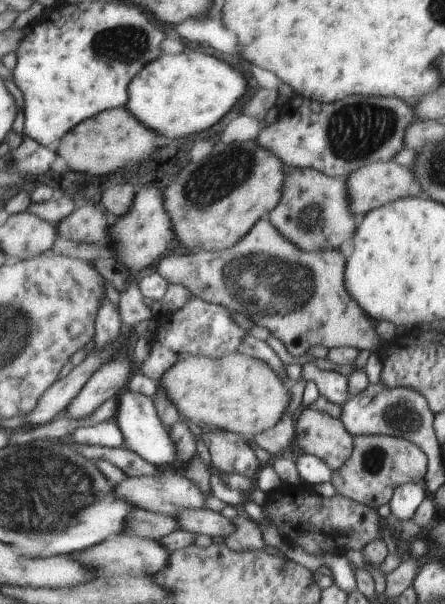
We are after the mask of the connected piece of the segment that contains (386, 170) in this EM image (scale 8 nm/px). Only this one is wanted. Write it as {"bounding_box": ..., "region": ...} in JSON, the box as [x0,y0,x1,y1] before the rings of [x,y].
{"bounding_box":[347,159,423,220],"region":[[[393,159],[387,162],[374,162],[351,172],[347,178],[347,194],[349,194],[349,202],[351,202],[351,212],[357,220],[365,216],[370,210],[375,210],[389,202],[397,199],[403,199],[408,196],[422,195],[423,190],[415,178],[413,167],[401,166]]]}

